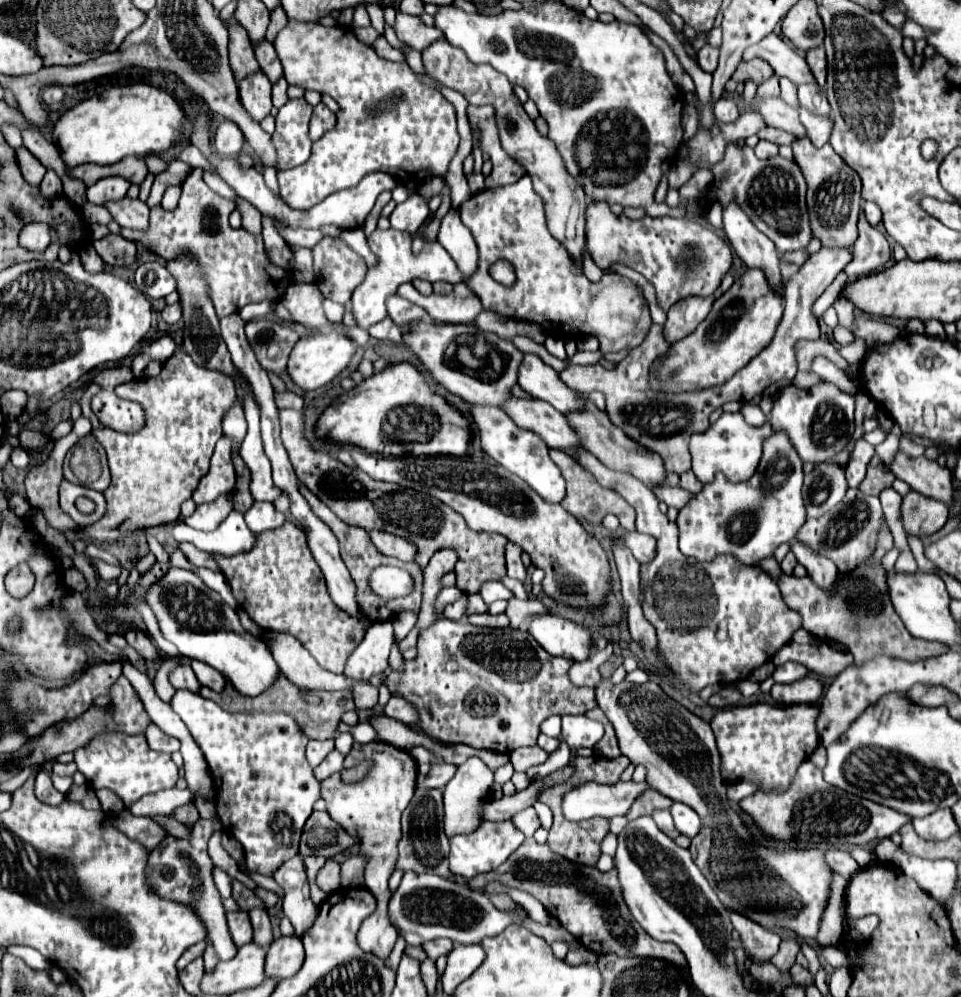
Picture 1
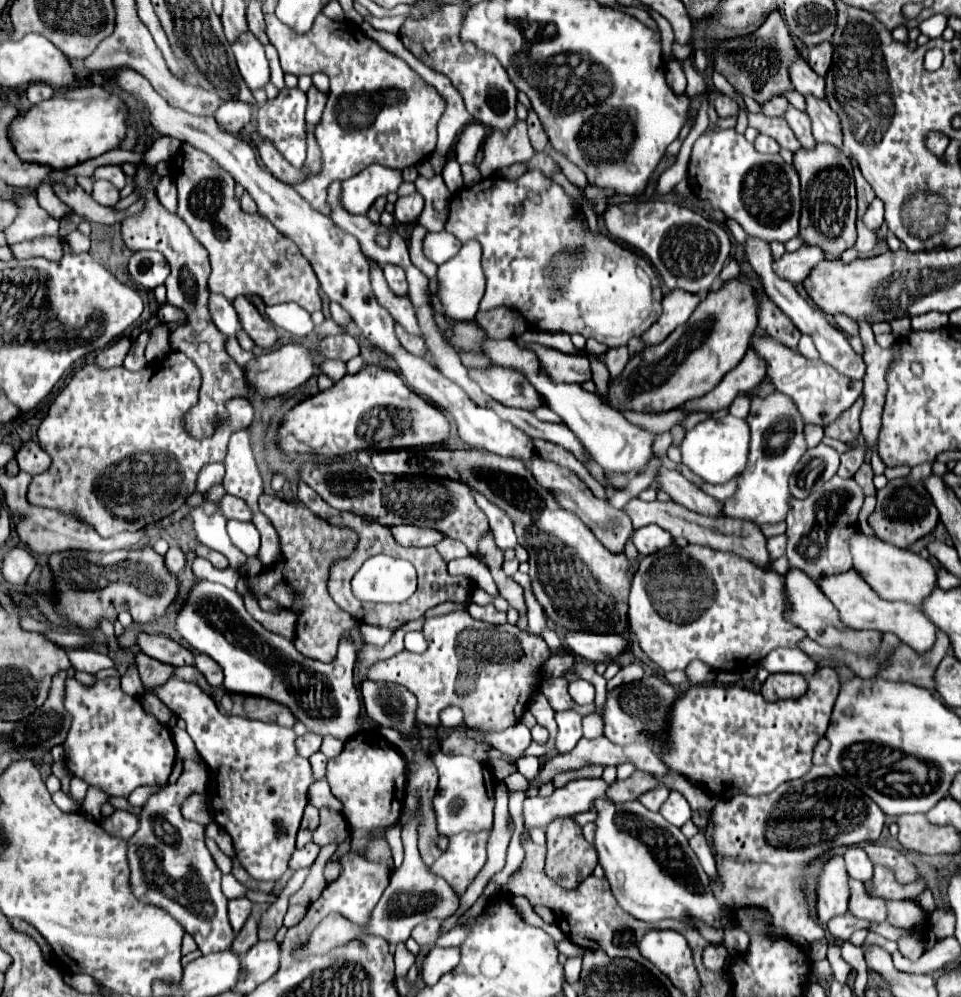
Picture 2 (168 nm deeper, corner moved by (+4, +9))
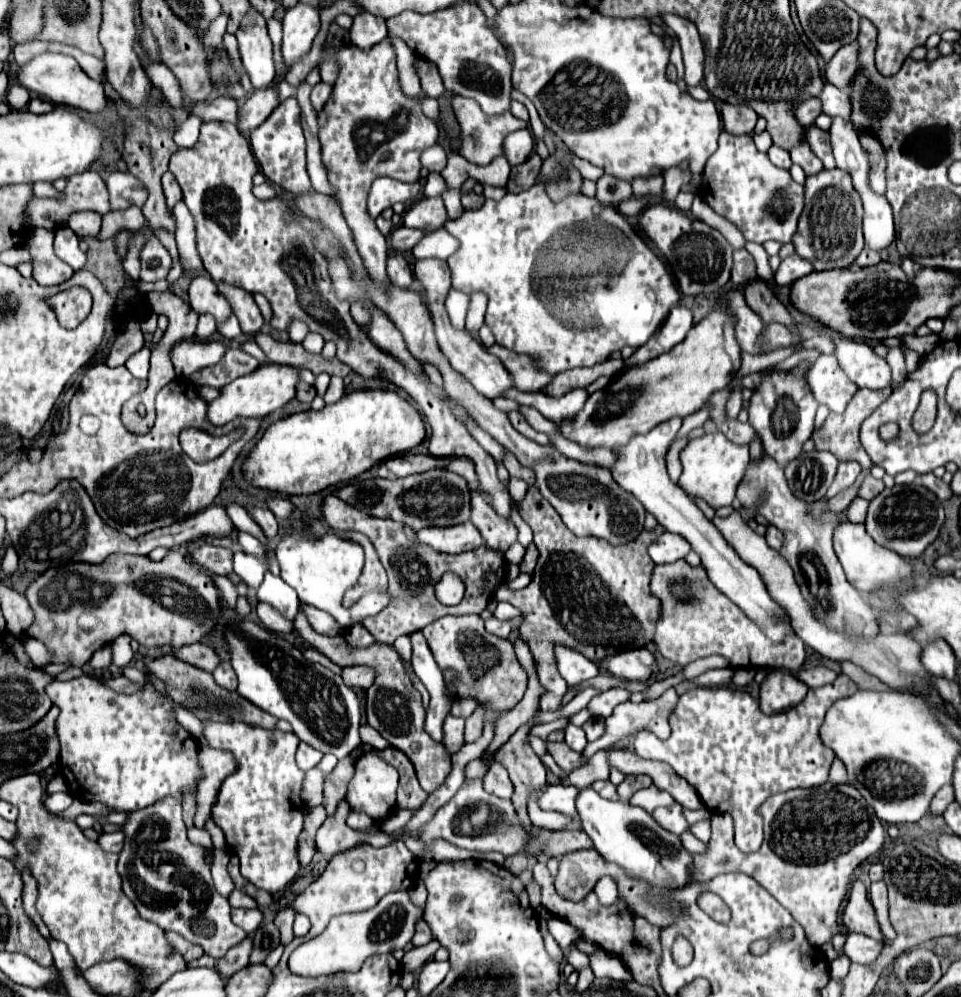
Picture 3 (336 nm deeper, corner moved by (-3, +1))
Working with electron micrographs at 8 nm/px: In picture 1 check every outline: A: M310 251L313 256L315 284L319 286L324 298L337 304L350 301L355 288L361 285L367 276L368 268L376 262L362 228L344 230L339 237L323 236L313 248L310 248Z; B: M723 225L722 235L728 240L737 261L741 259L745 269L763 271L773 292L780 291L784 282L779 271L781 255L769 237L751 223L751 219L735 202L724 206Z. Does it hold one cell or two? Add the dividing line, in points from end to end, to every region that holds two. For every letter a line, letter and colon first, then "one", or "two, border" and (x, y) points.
A: two, border (339, 236), (364, 258), (368, 267)
B: one

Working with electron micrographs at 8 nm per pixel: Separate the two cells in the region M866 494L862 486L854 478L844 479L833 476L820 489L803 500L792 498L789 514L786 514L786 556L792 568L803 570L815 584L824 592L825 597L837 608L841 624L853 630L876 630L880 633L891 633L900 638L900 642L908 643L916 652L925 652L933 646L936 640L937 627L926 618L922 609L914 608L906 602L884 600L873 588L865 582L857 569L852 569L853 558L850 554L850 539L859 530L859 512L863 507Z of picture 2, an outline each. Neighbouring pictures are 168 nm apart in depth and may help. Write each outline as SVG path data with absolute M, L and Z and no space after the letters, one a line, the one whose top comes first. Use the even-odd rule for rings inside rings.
M839 475L833 476L820 489L803 500L792 498L789 514L786 514L786 556L792 568L803 570L811 579L821 574L835 574L845 572L853 567L853 558L850 554L850 539L859 530L859 512L863 507L866 494L862 486L854 478L844 479Z
M849 569L835 574L821 574L814 578L815 584L824 592L825 597L837 608L841 624L853 630L876 630L891 633L908 643L916 652L925 652L936 640L937 627L926 618L922 609L914 608L906 602L884 600L865 582L857 569Z

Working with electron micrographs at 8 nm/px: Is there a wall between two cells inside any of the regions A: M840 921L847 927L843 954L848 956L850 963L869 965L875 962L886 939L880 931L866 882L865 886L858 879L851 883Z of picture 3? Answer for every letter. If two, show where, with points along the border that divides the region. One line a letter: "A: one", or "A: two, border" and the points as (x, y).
A: two, border (847, 932), (858, 931), (883, 942)

